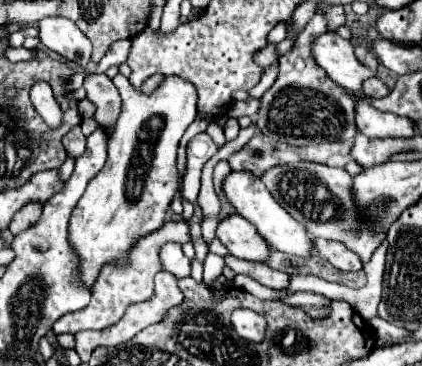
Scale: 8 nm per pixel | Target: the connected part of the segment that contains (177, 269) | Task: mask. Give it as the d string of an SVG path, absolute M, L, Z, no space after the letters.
M167 243L161 249L161 263L163 269L173 273L177 279L191 275L191 259L187 259L181 251L179 243Z

